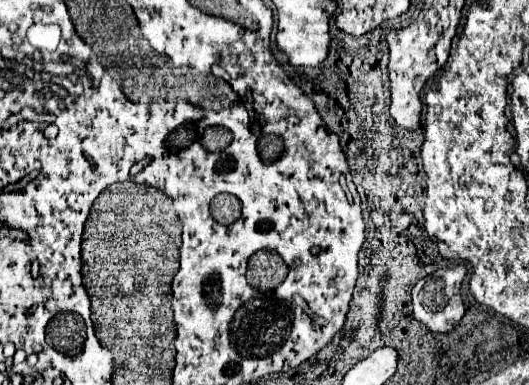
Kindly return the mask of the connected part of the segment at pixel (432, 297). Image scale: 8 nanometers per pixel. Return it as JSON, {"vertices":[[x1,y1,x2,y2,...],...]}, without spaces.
{"vertices":[[464,264,450,266,450,268,438,268,432,274,420,278,412,288,412,314,418,322,426,324,432,332,450,332,460,318,464,316,464,304,460,296,460,284,464,276,468,274,468,268]]}

